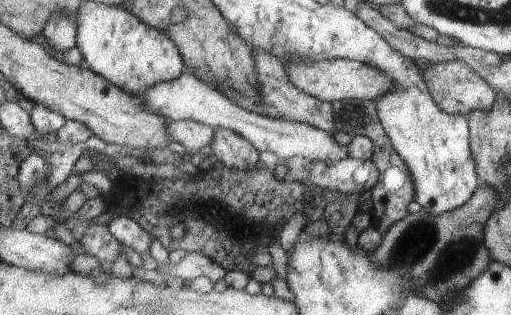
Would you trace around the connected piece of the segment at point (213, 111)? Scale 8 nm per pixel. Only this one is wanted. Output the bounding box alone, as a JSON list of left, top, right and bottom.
[141,71,350,165]

